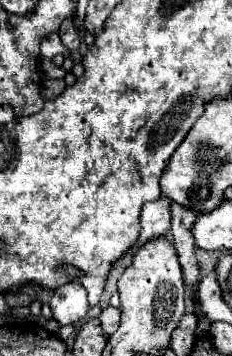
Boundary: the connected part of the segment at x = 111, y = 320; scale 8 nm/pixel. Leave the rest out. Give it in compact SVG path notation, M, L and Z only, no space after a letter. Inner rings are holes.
M106 307L106 309L102 309L100 325L102 325L102 333L104 333L104 337L110 337L110 335L118 329L118 323L120 323L120 309L114 309L114 307Z

